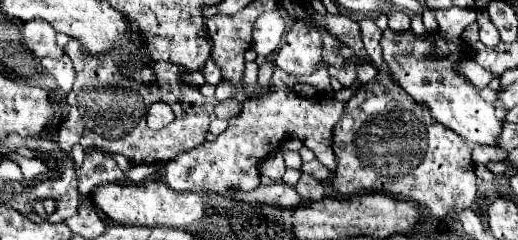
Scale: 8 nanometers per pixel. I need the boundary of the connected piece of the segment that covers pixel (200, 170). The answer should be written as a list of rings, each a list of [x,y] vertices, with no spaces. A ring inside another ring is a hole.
[[[292,90],[288,92],[266,92],[260,98],[248,98],[236,118],[228,120],[226,132],[222,132],[214,142],[204,142],[196,150],[178,154],[166,162],[166,184],[176,192],[218,192],[226,196],[230,188],[252,190],[260,184],[258,164],[274,150],[282,146],[288,136],[302,140],[316,158],[328,166],[336,168],[336,158],[332,152],[332,126],[342,118],[344,102],[330,98],[326,94],[300,96]]]

